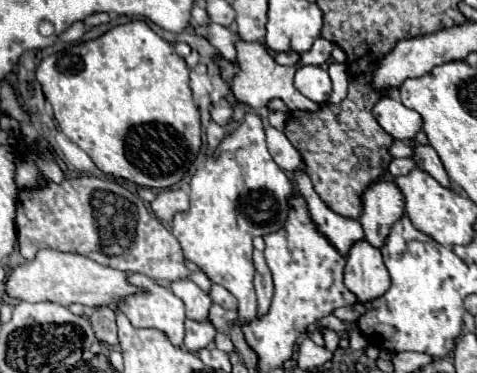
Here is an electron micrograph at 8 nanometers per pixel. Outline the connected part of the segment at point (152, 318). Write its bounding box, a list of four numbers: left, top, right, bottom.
[119,273,185,345]

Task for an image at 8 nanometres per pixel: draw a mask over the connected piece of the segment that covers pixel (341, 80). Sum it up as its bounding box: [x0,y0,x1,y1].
[327,61,349,103]

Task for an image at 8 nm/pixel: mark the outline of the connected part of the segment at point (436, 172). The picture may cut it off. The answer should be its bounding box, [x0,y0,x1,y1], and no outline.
[415,145,453,189]

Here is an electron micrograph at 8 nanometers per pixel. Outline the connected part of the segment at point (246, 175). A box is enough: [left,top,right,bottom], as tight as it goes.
[173,115,293,325]

